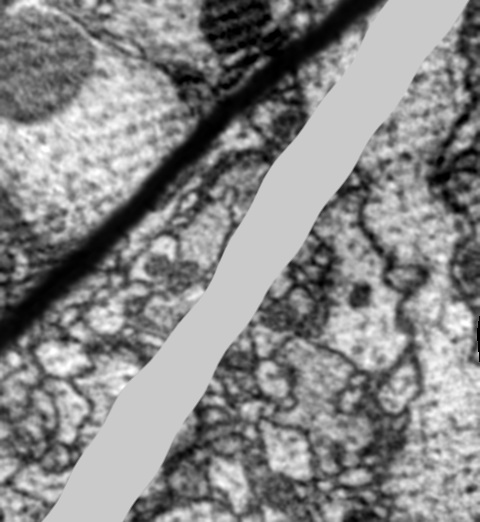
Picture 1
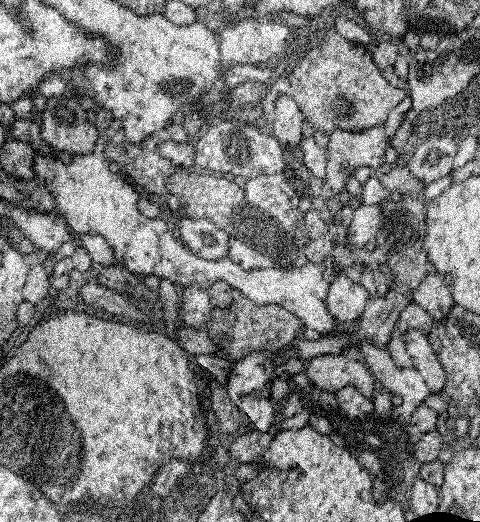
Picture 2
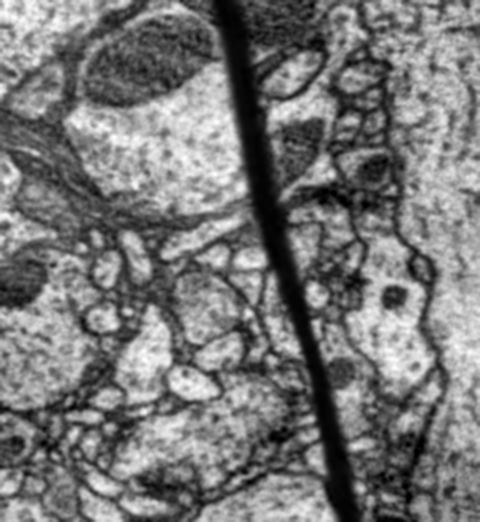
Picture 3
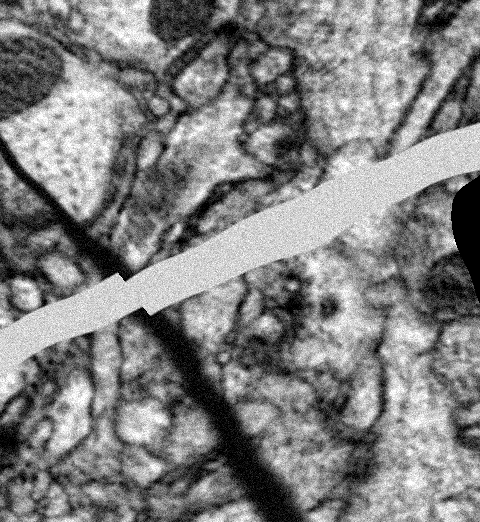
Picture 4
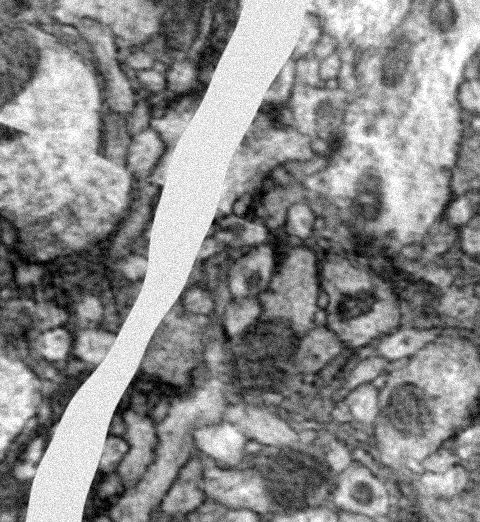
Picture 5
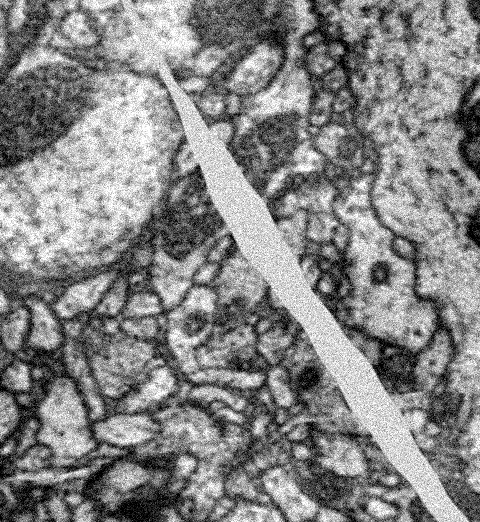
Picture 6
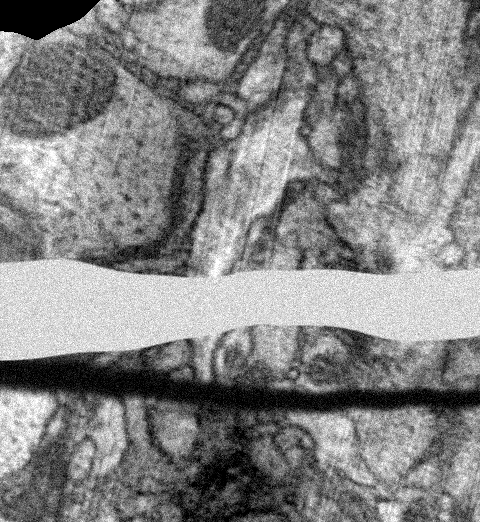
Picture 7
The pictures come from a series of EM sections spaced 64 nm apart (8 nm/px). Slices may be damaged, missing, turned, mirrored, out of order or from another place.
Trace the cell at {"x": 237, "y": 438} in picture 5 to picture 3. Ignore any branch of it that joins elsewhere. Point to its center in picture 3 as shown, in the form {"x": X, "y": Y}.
{"x": 193, "y": 386}

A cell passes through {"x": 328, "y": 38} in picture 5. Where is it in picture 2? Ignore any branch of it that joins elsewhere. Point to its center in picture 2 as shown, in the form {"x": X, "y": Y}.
{"x": 2, "y": 112}

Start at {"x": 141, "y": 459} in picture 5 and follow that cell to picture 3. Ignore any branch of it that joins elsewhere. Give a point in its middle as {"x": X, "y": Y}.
{"x": 141, "y": 366}

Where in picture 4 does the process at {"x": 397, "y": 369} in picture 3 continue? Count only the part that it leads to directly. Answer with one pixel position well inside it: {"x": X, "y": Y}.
{"x": 335, "y": 329}

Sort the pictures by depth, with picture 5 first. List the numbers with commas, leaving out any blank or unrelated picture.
5, 2, 7, 4, 1, 6, 3

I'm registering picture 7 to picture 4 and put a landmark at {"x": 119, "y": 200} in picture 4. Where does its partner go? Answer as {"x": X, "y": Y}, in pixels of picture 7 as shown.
{"x": 191, "y": 218}

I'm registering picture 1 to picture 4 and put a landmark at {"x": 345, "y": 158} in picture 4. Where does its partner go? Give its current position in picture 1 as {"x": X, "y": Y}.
{"x": 389, "y": 178}

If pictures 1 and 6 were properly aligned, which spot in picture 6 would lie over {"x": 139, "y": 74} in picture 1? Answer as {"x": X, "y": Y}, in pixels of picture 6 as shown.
{"x": 131, "y": 92}

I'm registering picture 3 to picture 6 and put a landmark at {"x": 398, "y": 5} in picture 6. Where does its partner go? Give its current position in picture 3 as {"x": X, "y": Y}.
{"x": 455, "y": 27}

